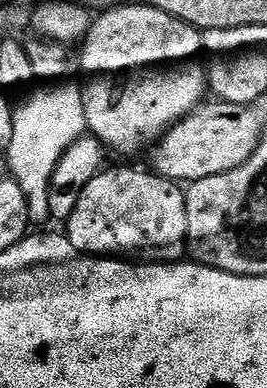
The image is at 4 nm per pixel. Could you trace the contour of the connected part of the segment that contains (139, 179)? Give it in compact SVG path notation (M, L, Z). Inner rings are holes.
M108 169L99 171L87 185L81 186L80 192L77 194L77 197L79 196L78 202L75 203L74 210L70 213L70 222L66 225L65 240L70 241L72 247L76 247L81 253L87 255L130 255L126 253L135 253L138 256L135 258L145 259L150 263L174 263L179 259L185 258L188 253L188 242L186 240L188 211L186 210L186 195L183 186L169 176L159 175L157 172L154 174L145 173L142 169Z

